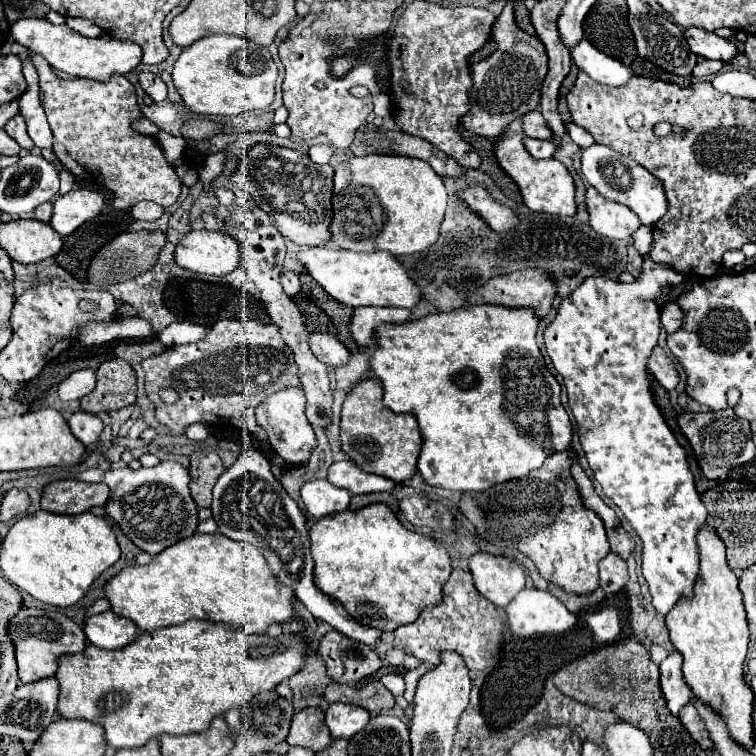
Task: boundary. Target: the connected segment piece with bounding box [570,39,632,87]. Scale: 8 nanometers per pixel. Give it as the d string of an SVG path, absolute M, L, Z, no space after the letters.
M582 39L576 47L570 49L570 57L580 71L588 73L592 79L596 79L602 85L620 87L620 85L628 83L628 79L632 77L630 67L622 65L614 57L604 55L586 39Z

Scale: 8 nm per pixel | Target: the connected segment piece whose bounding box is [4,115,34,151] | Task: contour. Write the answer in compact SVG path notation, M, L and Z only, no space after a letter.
M16 115L14 119L10 119L10 121L6 123L4 131L6 131L22 149L26 149L26 151L34 149L34 143L32 143L32 139L30 139L28 133L26 133L26 123L24 123L24 117L22 117L22 115Z

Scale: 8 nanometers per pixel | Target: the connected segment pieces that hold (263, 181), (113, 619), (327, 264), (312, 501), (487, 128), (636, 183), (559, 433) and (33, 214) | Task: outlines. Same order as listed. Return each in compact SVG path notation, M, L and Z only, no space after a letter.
M266 143L254 145L252 155L232 173L232 181L248 191L260 209L270 215L272 225L296 245L326 245L332 239L332 177L334 169L330 165L310 163L298 151Z
M106 611L100 615L92 615L86 621L84 633L86 633L88 641L96 647L122 649L136 639L138 627L130 619L120 617L112 611Z
M310 247L302 249L296 255L296 261L306 269L306 273L322 285L322 289L332 295L336 301L350 307L406 307L412 309L420 301L420 289L412 283L402 263L384 251L374 253L356 253L340 251L334 247Z
M326 479L320 481L308 481L302 487L302 499L304 505L308 509L308 513L314 519L332 515L332 513L340 513L348 509L352 493L334 487L332 483L328 483Z
M512 1L504 5L504 11L496 19L492 37L498 43L498 49L472 67L472 109L462 117L462 125L482 137L498 137L514 119L526 115L528 111L534 111L540 105L540 87L548 71L548 57L542 41L518 29L514 21Z
M594 143L592 147L582 151L582 175L602 197L608 197L610 201L618 201L618 203L630 207L640 217L642 225L652 227L660 221L660 217L666 215L668 201L666 201L660 179L656 179L650 171L646 171L636 161L608 149L606 145Z
M470 305L470 307L456 309L452 313L434 313L424 319L418 319L418 321L408 321L402 325L384 325L378 329L378 335L376 335L378 349L370 357L370 365L372 365L372 371L376 373L376 377L384 383L384 391L386 391L384 405L390 407L394 413L416 415L416 419L420 423L424 445L422 445L416 467L418 467L418 473L422 475L424 483L428 483L432 487L460 491L460 493L468 493L468 491L480 493L480 491L488 491L490 487L498 485L498 483L526 477L532 469L542 467L542 463L548 455L570 449L572 423L560 403L560 385L558 385L556 377L546 369L546 363L540 355L540 349L536 343L538 323L540 323L538 317L528 309L508 309L508 307L500 307L500 305Z
M48 201L48 203L42 203L42 205L38 205L34 211L22 213L20 217L22 217L22 219L38 219L38 221L48 223L50 217L52 217L52 203L50 203L50 201Z

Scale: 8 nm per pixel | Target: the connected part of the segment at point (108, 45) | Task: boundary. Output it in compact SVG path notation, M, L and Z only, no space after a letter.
M36 17L18 19L12 25L10 35L14 37L16 43L42 55L52 67L56 67L72 77L88 77L88 79L96 79L96 81L106 81L114 73L126 75L142 59L142 49L136 43L118 41L118 39L112 39L110 35L100 35L100 37L90 39L90 37L84 37L78 31L70 29L66 23L54 25L46 19L36 19Z

